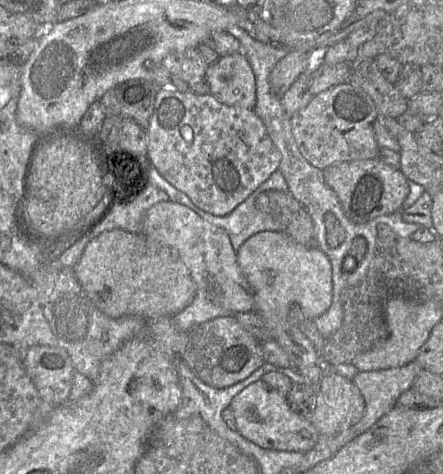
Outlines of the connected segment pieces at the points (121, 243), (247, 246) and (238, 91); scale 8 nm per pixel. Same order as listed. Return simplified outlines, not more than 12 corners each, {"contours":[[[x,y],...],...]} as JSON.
{"contours":[[[121,229],[74,273],[112,318],[172,317],[196,292],[174,249]],[[282,231],[237,252],[254,311],[298,368],[319,363],[300,330],[331,306],[332,267]],[[242,51],[207,67],[210,94],[254,110],[255,76]]]}

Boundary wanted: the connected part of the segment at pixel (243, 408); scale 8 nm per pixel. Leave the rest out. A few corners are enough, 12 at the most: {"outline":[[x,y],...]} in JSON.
{"outline":[[262,379],[229,407],[237,431],[261,448],[306,453],[309,417]]}

